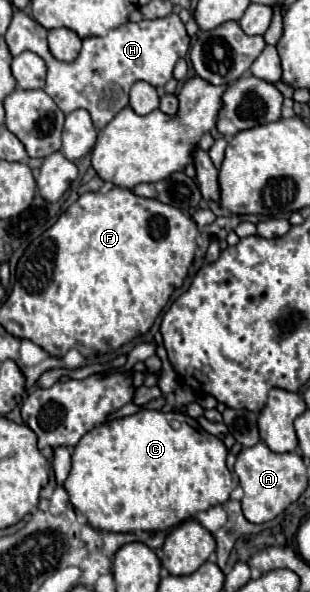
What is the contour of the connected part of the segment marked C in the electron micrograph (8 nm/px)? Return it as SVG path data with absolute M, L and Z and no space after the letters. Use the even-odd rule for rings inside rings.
M141 410L137 414L105 422L89 430L73 452L73 464L63 488L71 504L87 518L87 522L105 532L157 532L179 526L197 512L209 510L229 500L235 482L225 466L227 448L223 440L209 434L197 420L177 412ZM171 420L181 420L181 428L173 430Z

